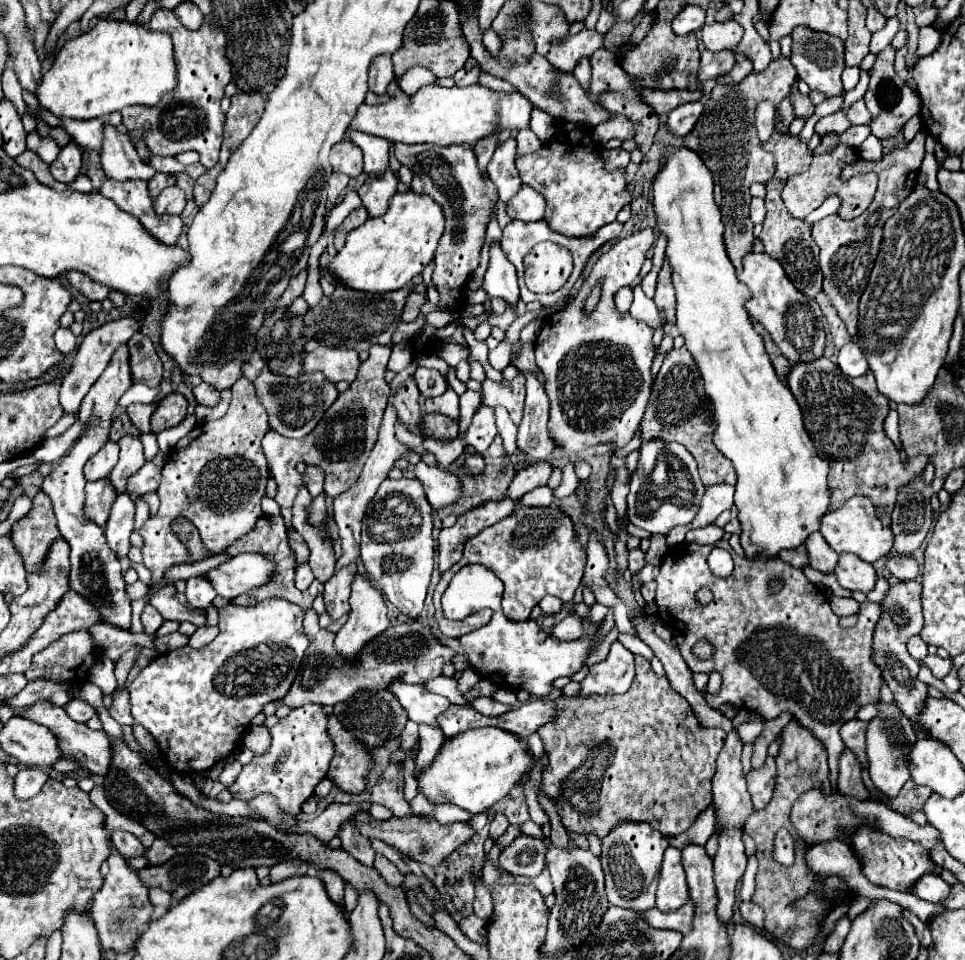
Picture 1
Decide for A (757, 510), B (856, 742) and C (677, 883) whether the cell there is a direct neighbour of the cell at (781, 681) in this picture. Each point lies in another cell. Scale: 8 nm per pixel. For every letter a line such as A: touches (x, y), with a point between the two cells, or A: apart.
A: touches (760, 560)
B: touches (841, 728)
C: apart

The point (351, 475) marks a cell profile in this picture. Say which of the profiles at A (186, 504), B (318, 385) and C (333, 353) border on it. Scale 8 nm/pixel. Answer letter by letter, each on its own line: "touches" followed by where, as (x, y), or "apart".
A: touches (264, 452)
B: touches (307, 433)
C: touches (357, 373)

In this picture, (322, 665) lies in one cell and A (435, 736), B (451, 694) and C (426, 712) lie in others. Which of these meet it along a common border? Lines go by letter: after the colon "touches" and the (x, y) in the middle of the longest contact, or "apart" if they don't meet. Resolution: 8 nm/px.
A: apart
B: touches (432, 678)
C: touches (403, 682)

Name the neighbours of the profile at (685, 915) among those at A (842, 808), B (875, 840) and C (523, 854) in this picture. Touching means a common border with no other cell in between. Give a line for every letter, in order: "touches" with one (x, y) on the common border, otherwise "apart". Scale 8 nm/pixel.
A: apart
B: apart
C: apart

